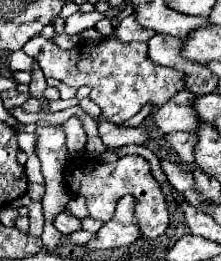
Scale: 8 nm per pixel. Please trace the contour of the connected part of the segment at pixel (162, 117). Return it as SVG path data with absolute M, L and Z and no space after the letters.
M183 90L179 94L175 94L175 98L171 98L167 104L157 106L157 110L153 112L155 116L155 124L161 132L171 134L171 132L197 132L201 118L197 116L195 108L195 94Z

